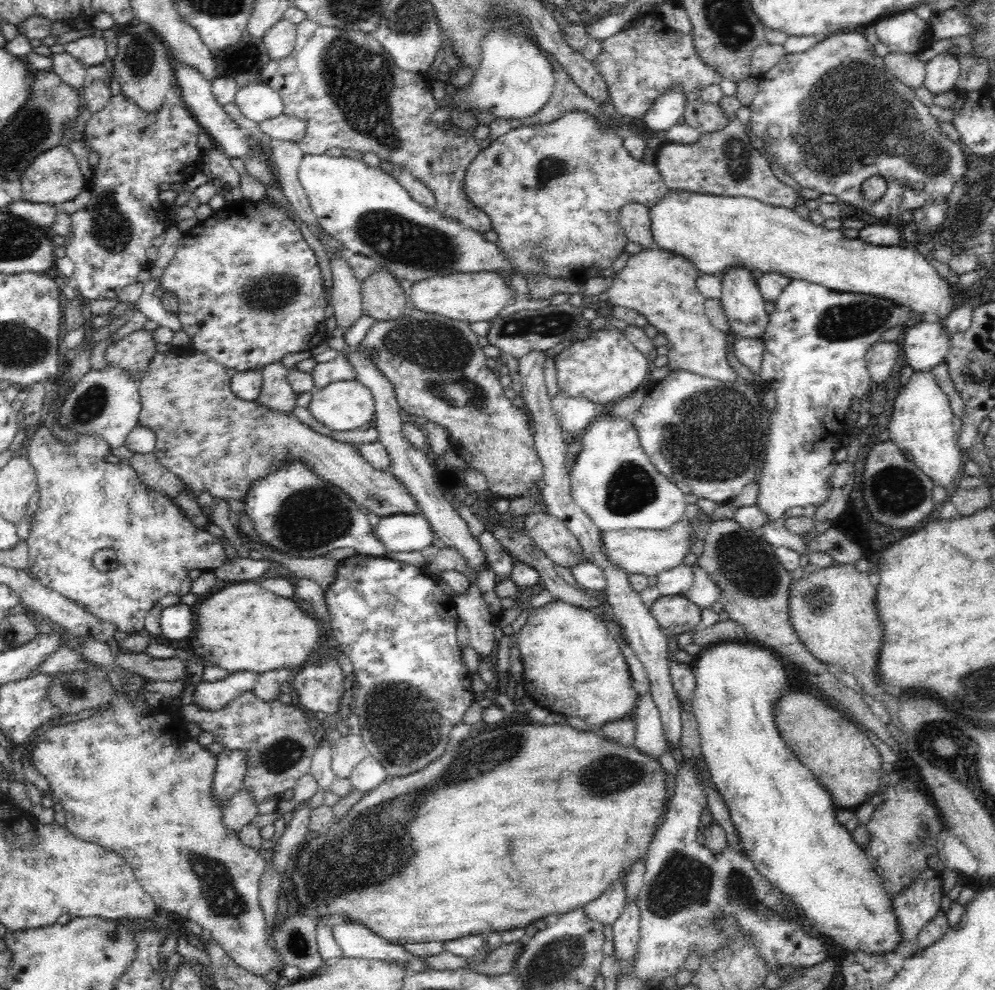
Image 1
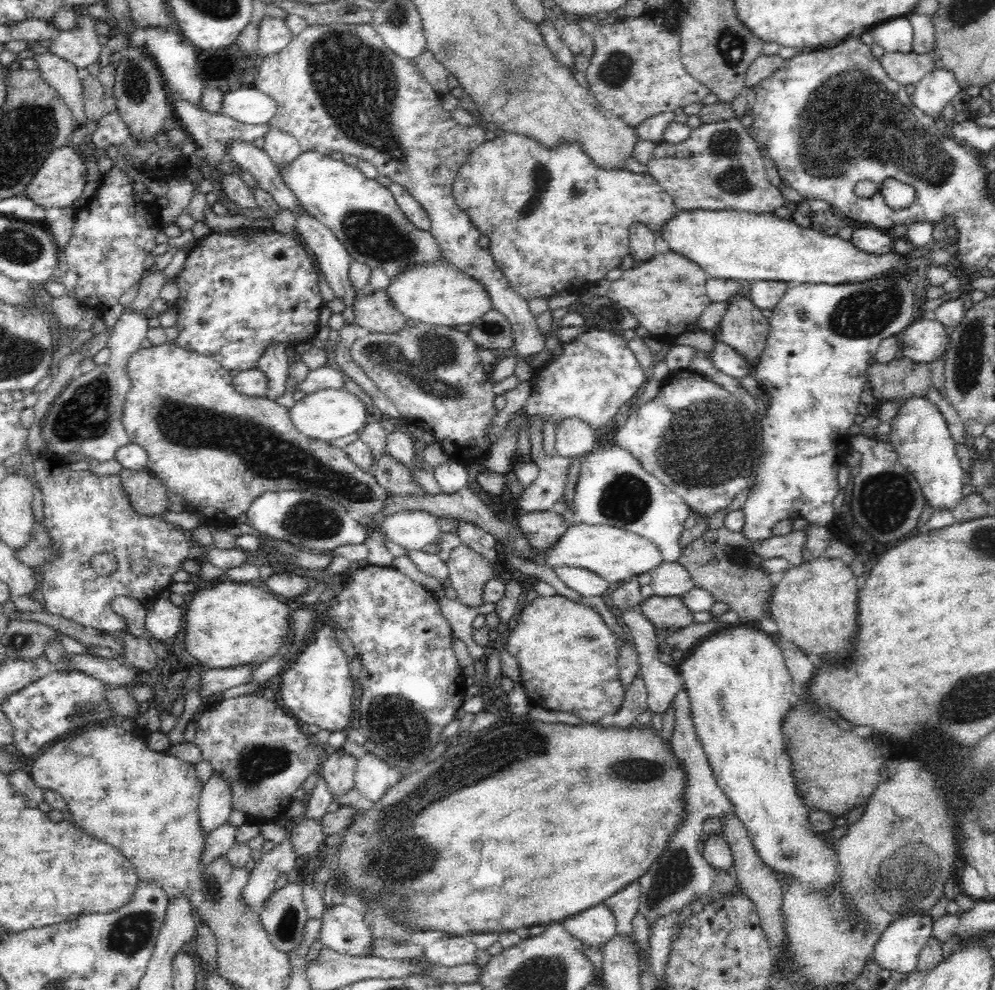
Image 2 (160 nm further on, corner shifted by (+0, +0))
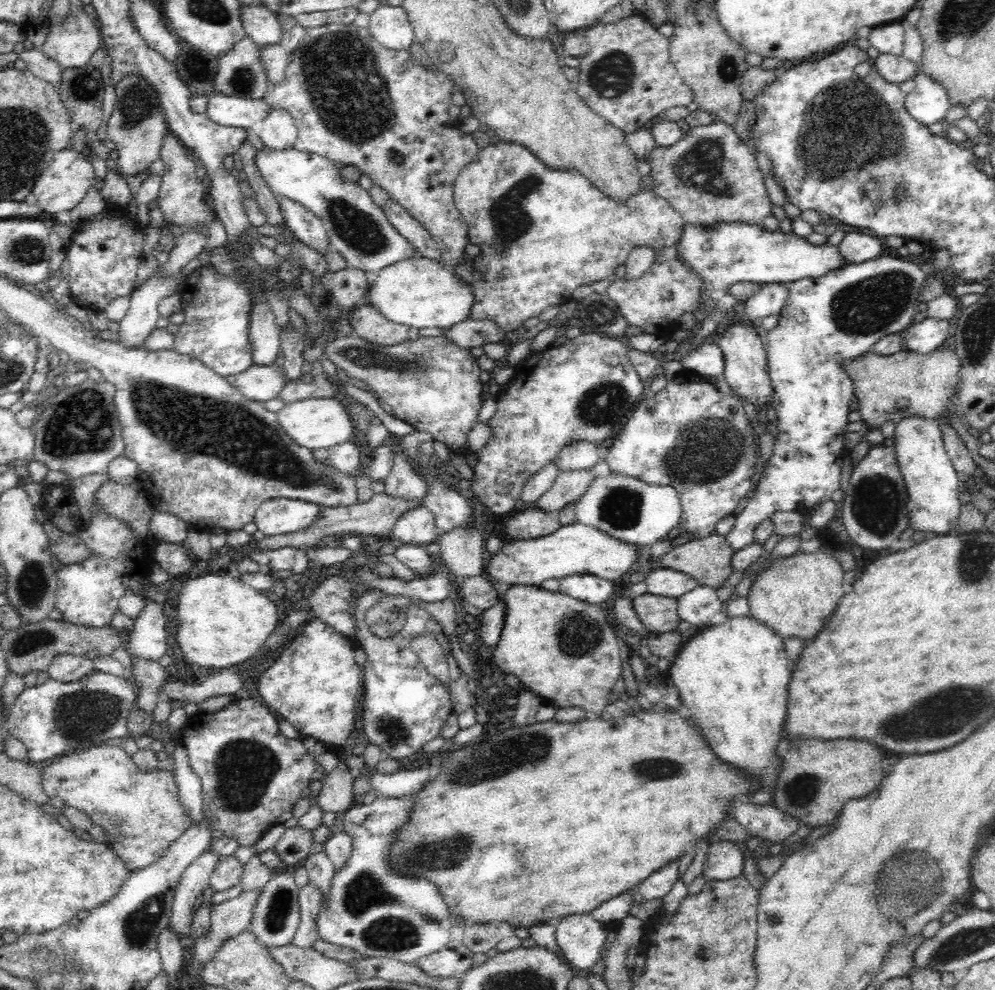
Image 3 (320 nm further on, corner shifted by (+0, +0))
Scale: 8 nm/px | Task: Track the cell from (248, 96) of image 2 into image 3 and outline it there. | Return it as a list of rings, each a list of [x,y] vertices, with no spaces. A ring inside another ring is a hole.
[[[207,95],[205,113],[218,125],[243,129],[259,126],[268,114],[270,105],[264,99],[242,98],[234,95]]]

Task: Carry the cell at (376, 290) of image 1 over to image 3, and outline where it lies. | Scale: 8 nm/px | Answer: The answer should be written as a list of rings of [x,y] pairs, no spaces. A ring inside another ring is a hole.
[[[367,301],[350,312],[354,336],[380,346],[390,346],[408,340],[409,327],[390,322]]]

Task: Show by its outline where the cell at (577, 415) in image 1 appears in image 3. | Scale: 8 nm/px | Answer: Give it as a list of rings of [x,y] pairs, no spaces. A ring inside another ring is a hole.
[[[577,441],[566,445],[555,463],[559,470],[588,470],[600,459],[598,446],[587,441]]]

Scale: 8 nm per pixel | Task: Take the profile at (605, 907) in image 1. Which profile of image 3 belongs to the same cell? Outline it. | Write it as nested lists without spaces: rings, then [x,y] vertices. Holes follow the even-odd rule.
[[[585,913],[567,915],[555,925],[558,954],[578,970],[578,974],[588,974],[601,958],[603,944],[607,942],[606,924]]]

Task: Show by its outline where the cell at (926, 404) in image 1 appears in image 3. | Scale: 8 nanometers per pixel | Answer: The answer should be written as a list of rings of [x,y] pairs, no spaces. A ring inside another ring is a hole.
[[[911,417],[895,424],[897,461],[908,493],[908,526],[928,536],[948,534],[957,524],[961,507],[958,499],[964,487],[944,447],[938,421]]]

